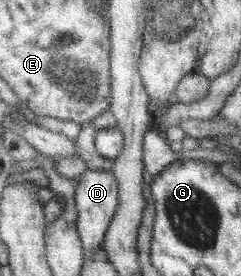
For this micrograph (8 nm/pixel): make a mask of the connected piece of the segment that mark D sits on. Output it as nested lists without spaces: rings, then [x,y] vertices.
[[[89,169],[79,177],[76,187],[76,204],[79,209],[78,231],[85,249],[85,257],[102,251],[109,227],[119,210],[120,195],[119,179],[113,169],[108,171]]]

